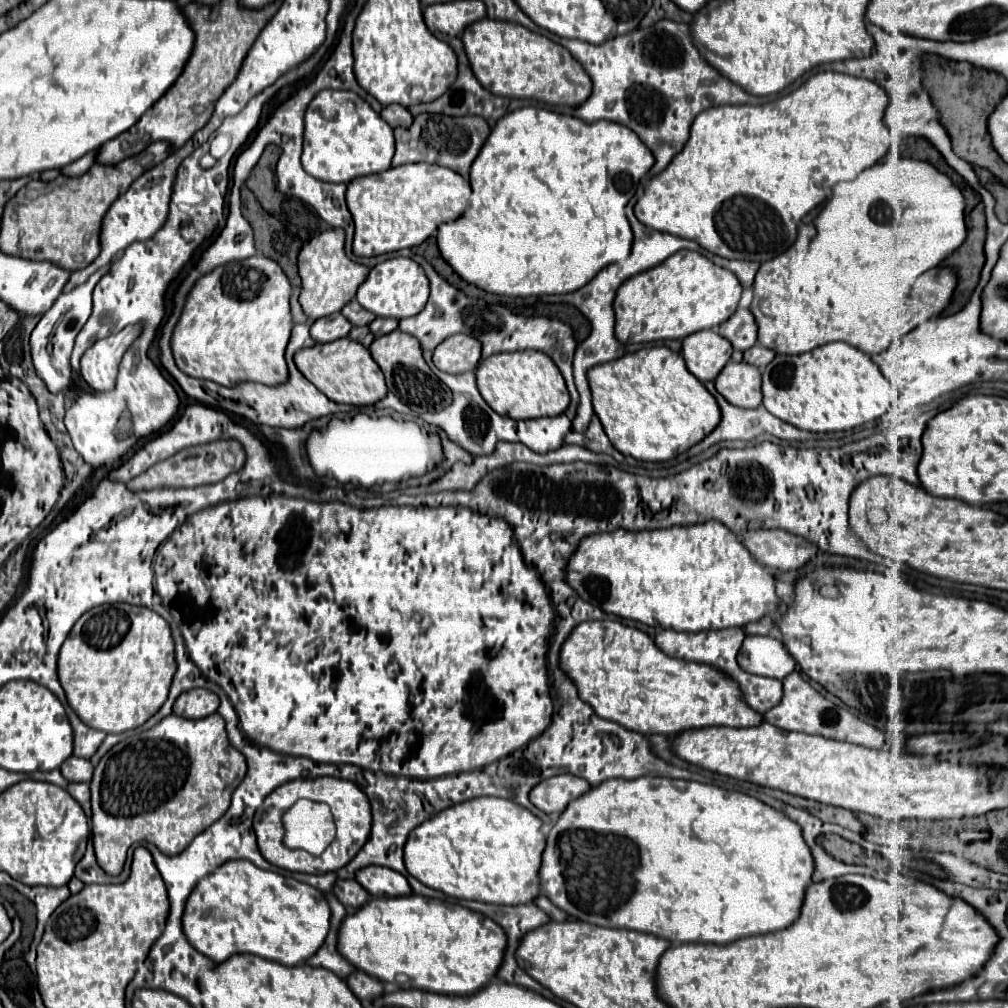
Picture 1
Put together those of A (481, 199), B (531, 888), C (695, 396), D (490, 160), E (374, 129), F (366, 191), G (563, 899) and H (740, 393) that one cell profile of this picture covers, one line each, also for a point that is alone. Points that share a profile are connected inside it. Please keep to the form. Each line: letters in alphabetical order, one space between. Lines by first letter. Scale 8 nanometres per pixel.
A D
B
C
E
F
G
H

